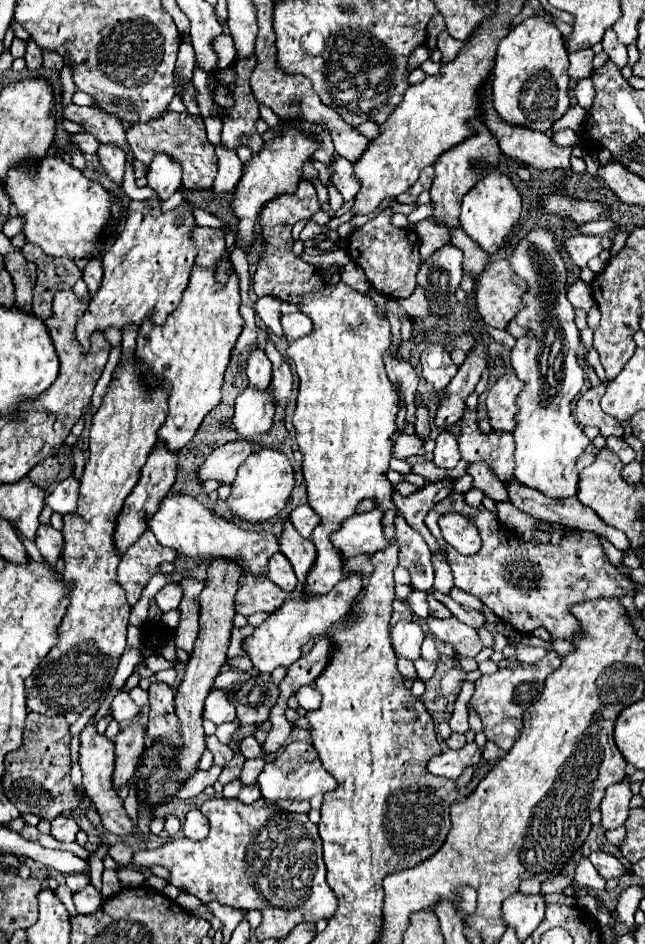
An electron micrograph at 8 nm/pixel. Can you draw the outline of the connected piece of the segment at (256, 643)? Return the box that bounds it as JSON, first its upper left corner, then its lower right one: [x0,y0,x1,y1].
[246,574,362,672]

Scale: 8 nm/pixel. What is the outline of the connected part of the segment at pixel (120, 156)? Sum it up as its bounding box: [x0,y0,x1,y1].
[98,144,126,186]

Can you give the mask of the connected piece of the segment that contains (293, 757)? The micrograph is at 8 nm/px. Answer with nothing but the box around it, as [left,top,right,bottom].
[258,742,338,802]

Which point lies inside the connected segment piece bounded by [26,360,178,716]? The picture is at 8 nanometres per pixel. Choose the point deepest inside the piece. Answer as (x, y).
(77, 671)

